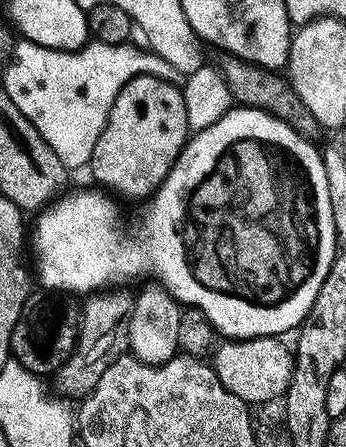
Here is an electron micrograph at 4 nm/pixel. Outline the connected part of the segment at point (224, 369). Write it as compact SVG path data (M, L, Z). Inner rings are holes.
M252 337L246 341L226 340L216 346L211 357L211 364L217 373L219 383L231 391L231 395L239 395L250 406L256 407L264 401L284 398L287 384L287 359L281 350L282 342L275 337Z

